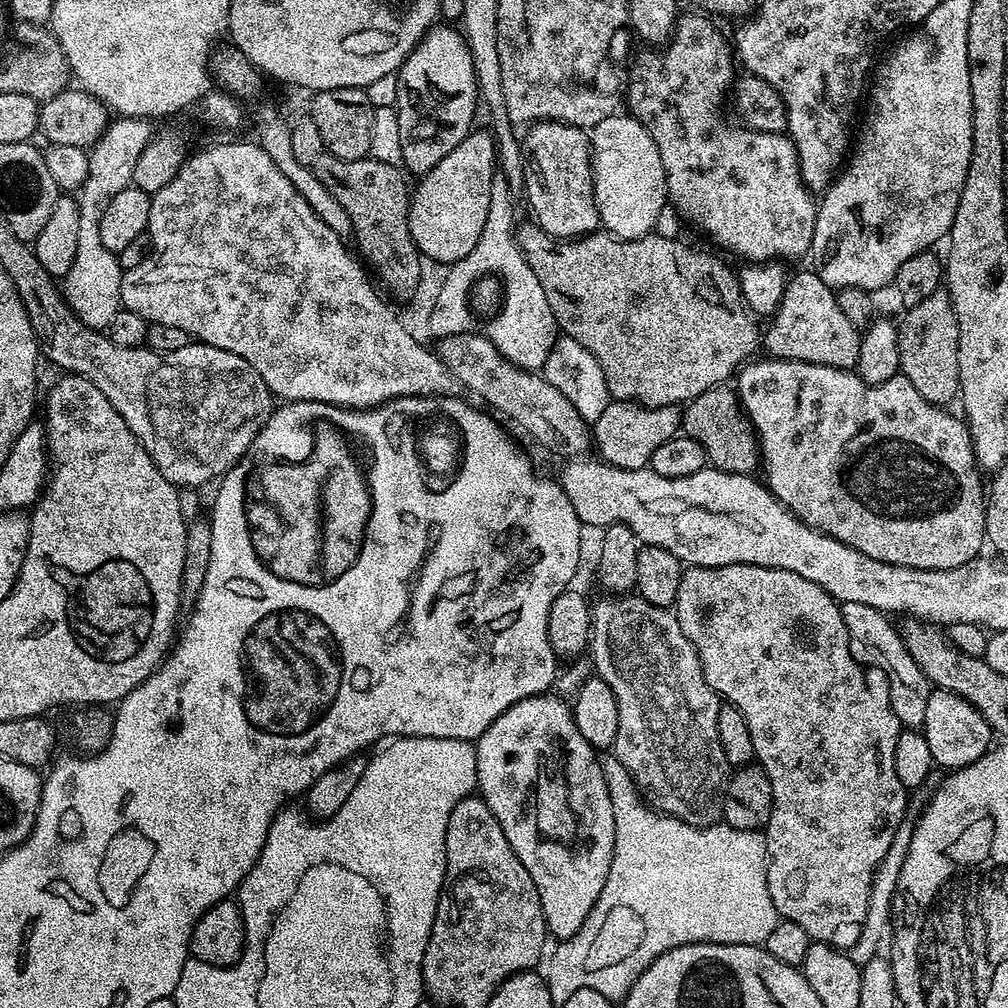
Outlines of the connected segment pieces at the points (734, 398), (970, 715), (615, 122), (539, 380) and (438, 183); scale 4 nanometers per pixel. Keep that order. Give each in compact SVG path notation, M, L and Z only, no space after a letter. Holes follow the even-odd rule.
M717 386L687 401L682 412L682 432L702 446L707 463L721 472L747 476L755 473L761 463L762 452L752 421L740 406L739 395L731 387Z
M943 690L933 691L930 702L926 702L922 733L930 748L933 765L940 767L941 764L944 770L965 768L970 762L982 758L994 740L992 728L975 706L953 692Z
M617 114L607 116L591 129L590 143L596 209L603 229L620 240L649 235L668 204L665 167L652 135L634 116Z
M482 334L472 335L446 336L439 341L440 361L457 381L481 396L486 403L501 408L510 419L517 420L538 443L553 448L563 458L583 457L587 453L584 451L594 444L589 421L583 420L578 410L574 410L574 406L570 406L570 402L562 398L562 394L558 394L558 390L554 390L539 371L516 367L505 360L492 340ZM508 388L513 388L513 392L508 393Z
M473 130L438 166L419 177L408 202L408 225L421 257L437 260L443 266L464 260L486 226L486 214L492 210L492 181L496 172L496 144L488 132Z

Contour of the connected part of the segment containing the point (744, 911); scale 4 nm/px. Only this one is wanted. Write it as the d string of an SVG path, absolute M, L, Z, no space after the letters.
M601 755L599 762L602 774L608 783L610 806L614 806L614 822L616 823L614 826L614 854L610 862L610 874L606 874L606 886L602 886L602 894L598 894L598 902L594 902L594 910L590 910L586 922L582 922L578 934L574 934L568 940L559 941L555 945L557 948L553 950L552 957L548 960L546 979L550 998L553 1005L556 1006L566 1002L566 998L570 998L570 994L574 994L574 990L582 990L583 988L598 990L598 994L602 994L613 1002L623 1001L637 978L664 952L674 950L683 944L755 944L760 946L763 945L770 930L774 930L774 926L778 922L778 913L768 889L768 846L765 837L759 831L738 830L723 822L697 826L688 824L685 820L679 820L677 816L665 816L663 812L646 803L641 789L637 788L636 783L632 781L632 776L626 770L626 766L622 766L622 762L618 762L616 755Z

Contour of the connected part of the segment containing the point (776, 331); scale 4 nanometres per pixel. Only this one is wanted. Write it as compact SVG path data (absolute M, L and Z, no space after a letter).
M800 272L796 277L789 279L784 285L784 296L780 299L780 307L776 309L774 315L771 317L768 332L766 328L766 335L762 340L762 348L765 348L769 357L778 360L801 360L807 364L828 364L831 368L843 368L845 370L855 369L858 362L858 350L860 349L860 338L862 335L861 329L851 324L850 319L842 312L842 307L837 300L837 293L829 288L826 282L822 282L822 278L815 272Z

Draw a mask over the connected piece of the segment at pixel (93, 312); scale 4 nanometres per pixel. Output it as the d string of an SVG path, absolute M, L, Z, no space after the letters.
M85 207L82 212L82 223L78 230L78 250L74 254L74 262L68 273L62 278L62 295L79 320L86 326L97 330L106 330L110 322L122 310L120 291L124 272L120 269L117 253L106 250L102 246L100 223L103 207Z

